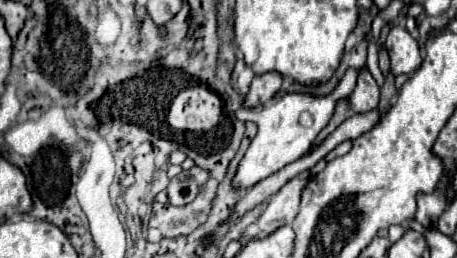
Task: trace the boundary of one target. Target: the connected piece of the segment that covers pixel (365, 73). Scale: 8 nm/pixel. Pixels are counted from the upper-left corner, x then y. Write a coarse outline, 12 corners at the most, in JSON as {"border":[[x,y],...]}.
{"border":[[368,67],[358,69],[350,95],[356,113],[378,107],[380,87]]}

